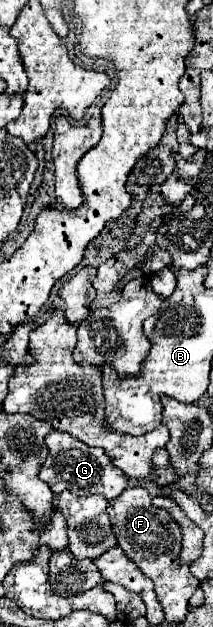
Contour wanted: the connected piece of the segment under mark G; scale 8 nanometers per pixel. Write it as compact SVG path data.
M52 430L46 436L46 446L48 446L48 456L38 476L42 482L50 486L50 490L56 496L64 490L70 490L70 492L82 492L82 494L102 494L104 498L114 500L126 490L126 484L128 484L126 474L122 474L122 470L112 466L112 460L106 456L102 448L92 448L62 430Z

